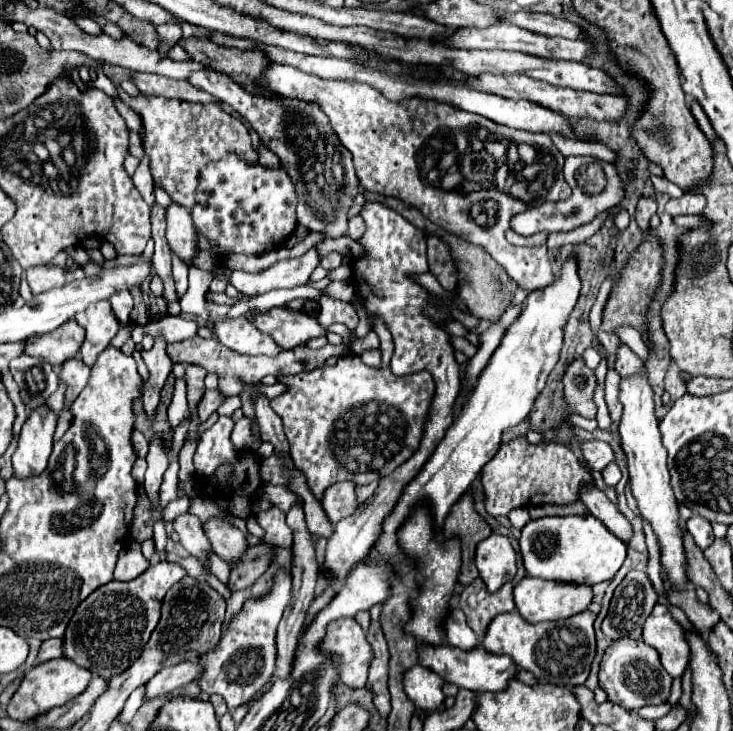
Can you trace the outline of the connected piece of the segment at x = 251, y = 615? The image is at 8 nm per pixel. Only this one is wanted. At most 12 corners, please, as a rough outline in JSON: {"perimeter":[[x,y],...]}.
{"perimeter":[[291,572],[199,658],[199,686],[245,704],[275,672]]}

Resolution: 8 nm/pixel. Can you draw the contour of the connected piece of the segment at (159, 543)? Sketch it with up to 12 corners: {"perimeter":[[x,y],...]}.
{"perimeter":[[165,520],[155,524],[155,552],[167,544]]}

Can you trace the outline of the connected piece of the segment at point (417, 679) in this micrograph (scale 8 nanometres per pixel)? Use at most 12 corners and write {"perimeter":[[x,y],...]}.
{"perimeter":[[421,664],[403,674],[403,690],[419,712],[445,702],[443,678]]}

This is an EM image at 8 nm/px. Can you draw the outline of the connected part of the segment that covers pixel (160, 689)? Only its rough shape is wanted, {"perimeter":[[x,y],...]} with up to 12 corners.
{"perimeter":[[201,664],[167,666],[147,682],[145,700],[195,680]]}

